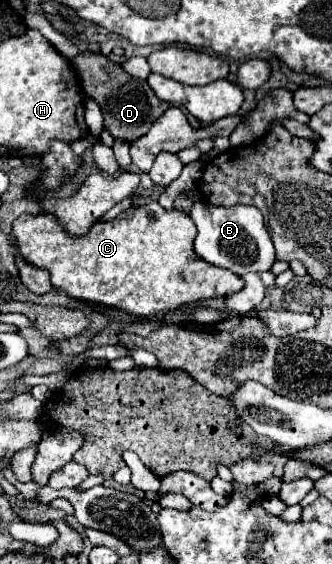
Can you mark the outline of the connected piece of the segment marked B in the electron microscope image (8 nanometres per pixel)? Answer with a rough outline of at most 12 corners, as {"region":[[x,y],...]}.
{"region":[[196,201],[194,251],[236,275],[270,271],[276,251],[252,205]]}

